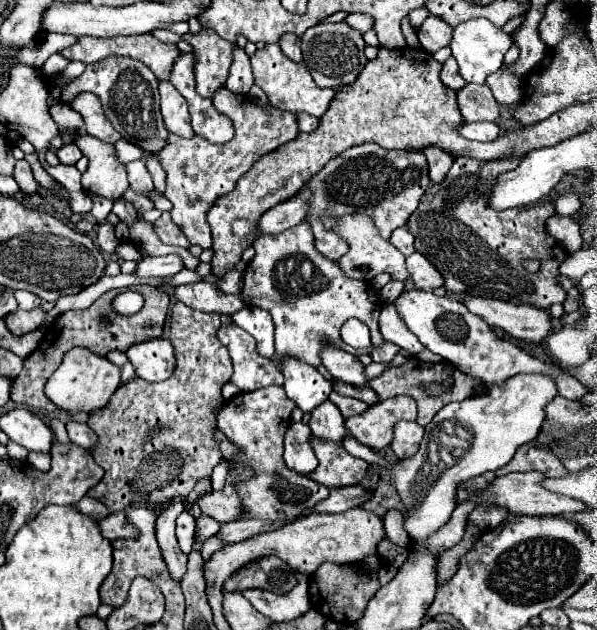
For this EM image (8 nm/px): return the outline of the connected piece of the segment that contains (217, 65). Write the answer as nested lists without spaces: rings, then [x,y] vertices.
[[[207,27],[199,33],[185,33],[183,41],[193,47],[197,93],[201,97],[213,97],[213,93],[227,81],[235,43],[225,41]]]

